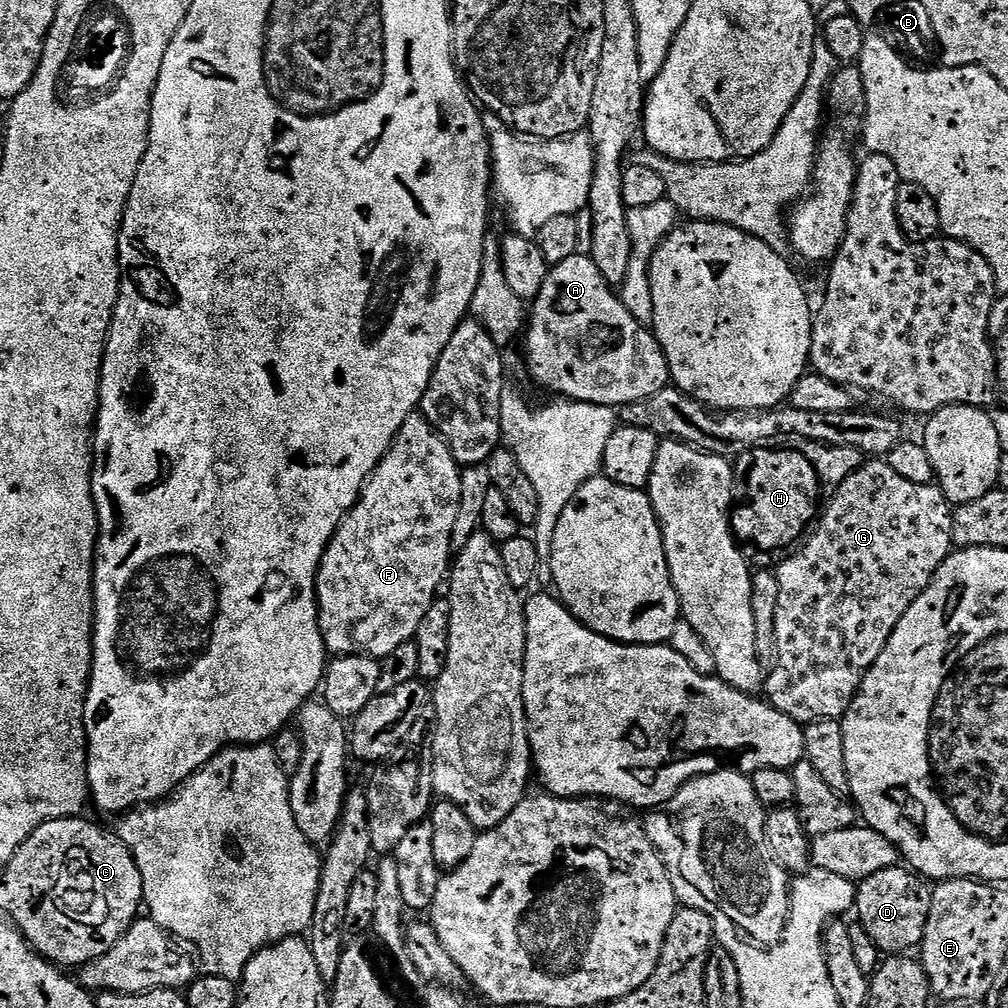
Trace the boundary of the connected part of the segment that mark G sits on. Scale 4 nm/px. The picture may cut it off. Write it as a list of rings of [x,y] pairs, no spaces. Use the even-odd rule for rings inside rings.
[[[880,458],[864,463],[857,472],[850,474],[842,486],[831,493],[826,507],[823,509],[819,524],[812,528],[812,537],[797,550],[794,555],[775,565],[774,571],[778,578],[778,610],[774,610],[774,642],[776,647],[776,665],[770,668],[766,676],[767,703],[778,709],[781,717],[793,720],[797,726],[813,724],[819,720],[840,720],[852,704],[852,699],[860,691],[866,674],[878,662],[878,654],[886,650],[886,642],[890,642],[890,634],[902,622],[906,610],[914,606],[914,602],[930,586],[933,574],[942,566],[942,562],[953,551],[952,543],[952,514],[954,508],[944,497],[944,492],[935,483],[915,484],[906,482],[890,466]]]

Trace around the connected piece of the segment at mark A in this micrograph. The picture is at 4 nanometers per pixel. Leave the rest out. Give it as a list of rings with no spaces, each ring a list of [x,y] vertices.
[[[577,254],[558,262],[548,269],[546,282],[531,301],[526,316],[524,340],[524,364],[532,380],[556,398],[577,400],[580,404],[599,404],[601,408],[616,408],[648,400],[663,388],[669,387],[668,363],[655,335],[647,327],[641,327],[620,301],[619,295],[605,283],[594,266],[592,257]]]

